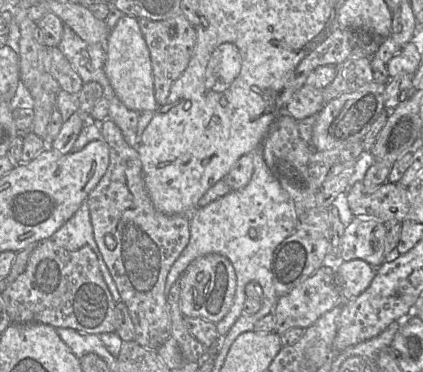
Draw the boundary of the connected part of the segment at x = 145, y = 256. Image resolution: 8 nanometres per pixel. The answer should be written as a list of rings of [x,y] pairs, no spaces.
[[[111,119],[99,124],[109,147],[109,165],[86,199],[94,239],[132,319],[134,341],[157,351],[171,336],[165,284],[171,266],[189,242],[190,214],[167,215],[158,211],[146,189],[137,149],[125,141]]]

